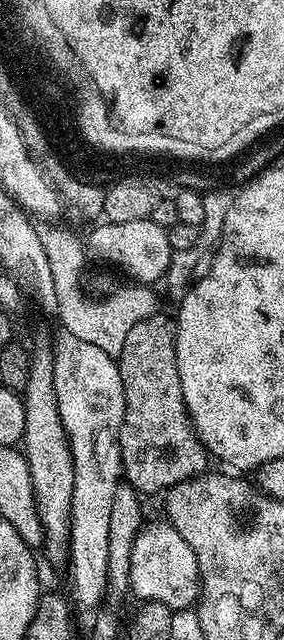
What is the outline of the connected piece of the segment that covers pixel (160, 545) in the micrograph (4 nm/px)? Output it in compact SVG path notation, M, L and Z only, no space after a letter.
M168 521L153 522L142 525L140 532L135 536L131 548L131 572L129 573L129 587L132 597L141 602L162 602L174 612L181 612L194 605L201 596L201 573L197 567L195 552L191 552L191 544L179 536L179 532Z

